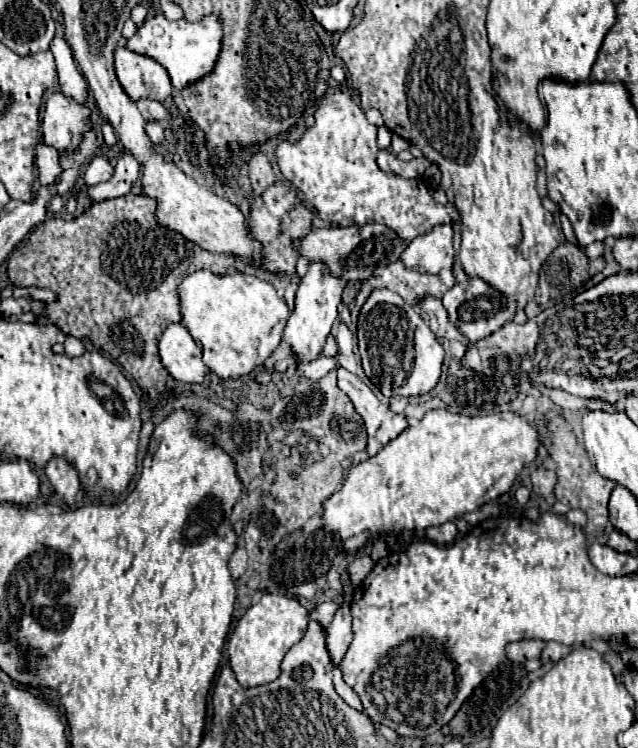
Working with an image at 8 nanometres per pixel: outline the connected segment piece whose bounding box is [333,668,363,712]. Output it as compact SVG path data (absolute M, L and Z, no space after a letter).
M339 668L333 670L333 680L335 680L335 690L337 690L337 694L339 694L351 708L357 708L357 712L363 712L363 704L361 704L359 696L343 682L342 672Z

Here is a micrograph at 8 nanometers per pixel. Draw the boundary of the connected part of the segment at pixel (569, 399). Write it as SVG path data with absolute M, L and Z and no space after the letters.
M553 388L551 400L557 406L567 408L567 410L605 410L605 412L617 412L619 410L615 404L607 404L603 400L597 400L597 398L579 398L579 396L567 394L563 390L555 390L555 388Z

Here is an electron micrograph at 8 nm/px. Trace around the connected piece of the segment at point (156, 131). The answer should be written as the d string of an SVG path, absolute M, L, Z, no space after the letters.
M147 122L145 132L147 132L147 136L149 136L149 140L155 148L165 144L165 126L163 126L163 122Z

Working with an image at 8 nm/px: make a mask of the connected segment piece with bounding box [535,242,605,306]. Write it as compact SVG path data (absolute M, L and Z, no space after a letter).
M569 242L557 246L553 254L543 262L539 272L539 296L535 302L545 306L557 298L581 288L589 278L605 268L605 258L587 258L585 252Z

